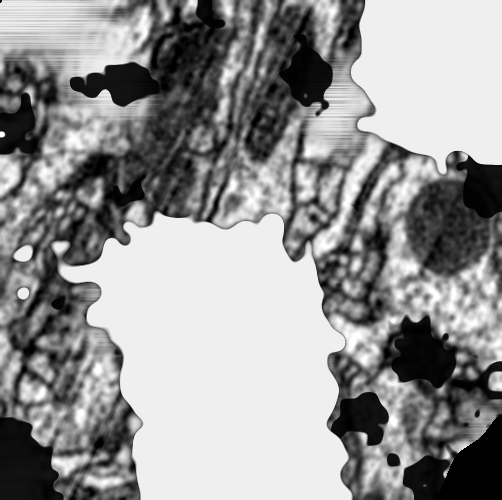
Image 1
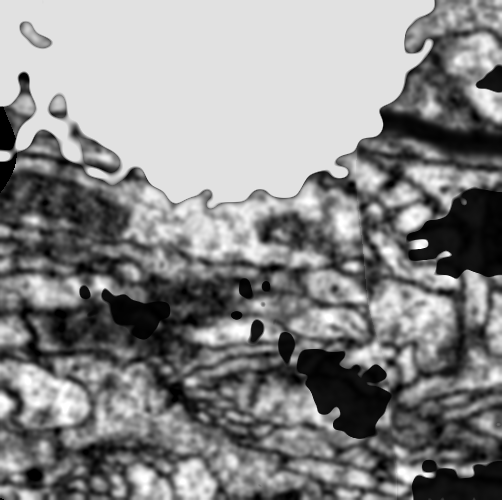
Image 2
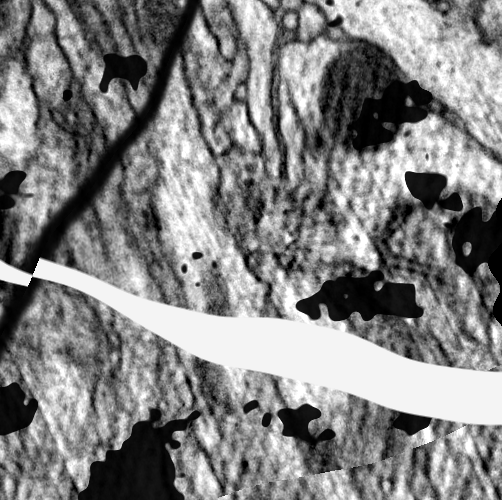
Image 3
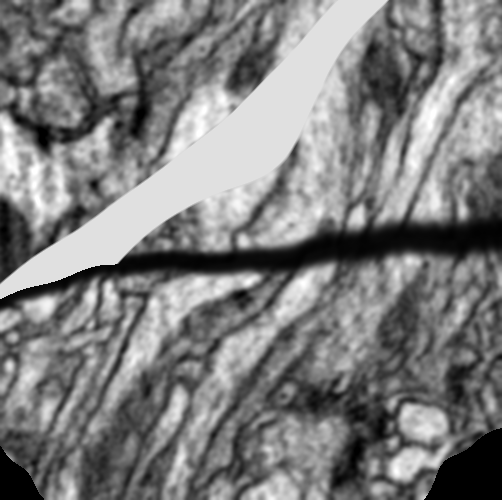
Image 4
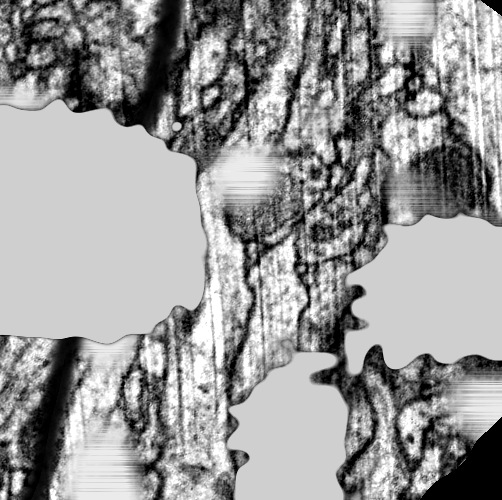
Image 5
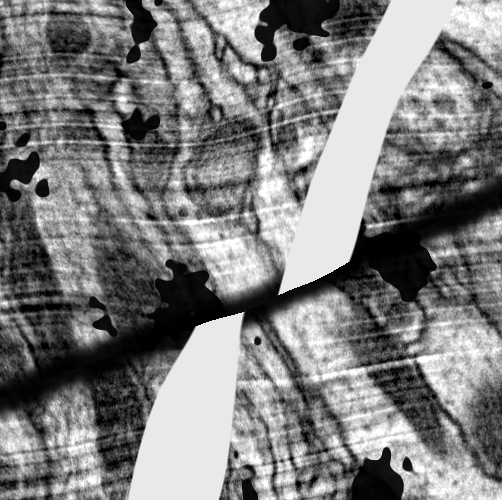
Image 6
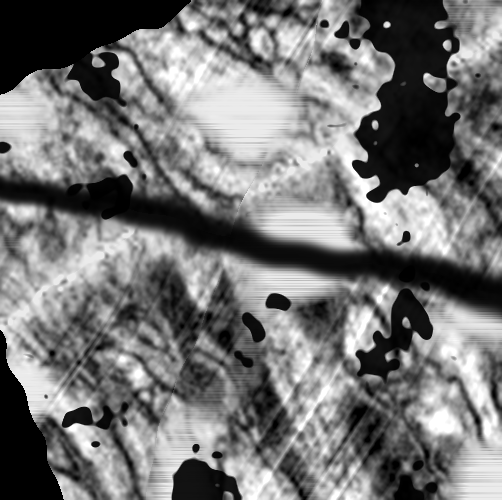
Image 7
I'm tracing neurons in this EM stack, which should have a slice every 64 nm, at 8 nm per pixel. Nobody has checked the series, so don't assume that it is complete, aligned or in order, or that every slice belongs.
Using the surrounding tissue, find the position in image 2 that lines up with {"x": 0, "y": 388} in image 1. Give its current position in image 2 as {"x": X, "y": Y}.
{"x": 405, "y": 403}

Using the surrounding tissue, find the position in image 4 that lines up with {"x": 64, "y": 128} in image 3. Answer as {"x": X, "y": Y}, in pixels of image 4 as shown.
{"x": 240, "y": 460}

